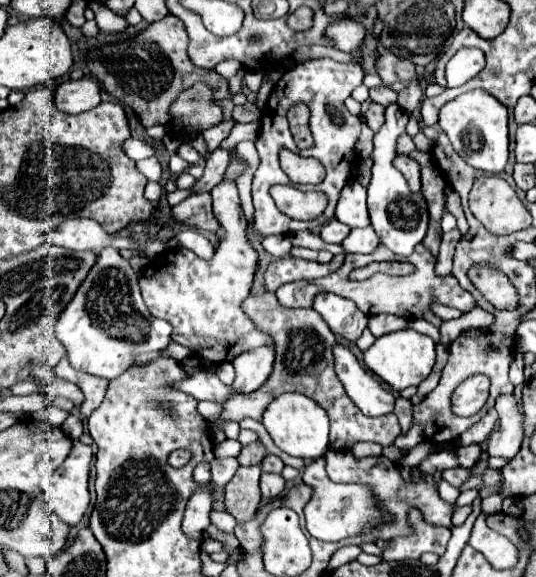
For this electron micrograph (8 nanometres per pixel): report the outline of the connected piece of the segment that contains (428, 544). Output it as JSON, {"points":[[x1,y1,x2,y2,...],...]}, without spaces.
{"points":[[418,509,408,515,408,523,412,525,414,533,408,537,398,537,386,541,386,549,382,553,384,561,404,561,404,559,420,559,422,553,430,551,436,555,444,555,446,543,450,539,450,529,436,527,424,523,424,517]]}

